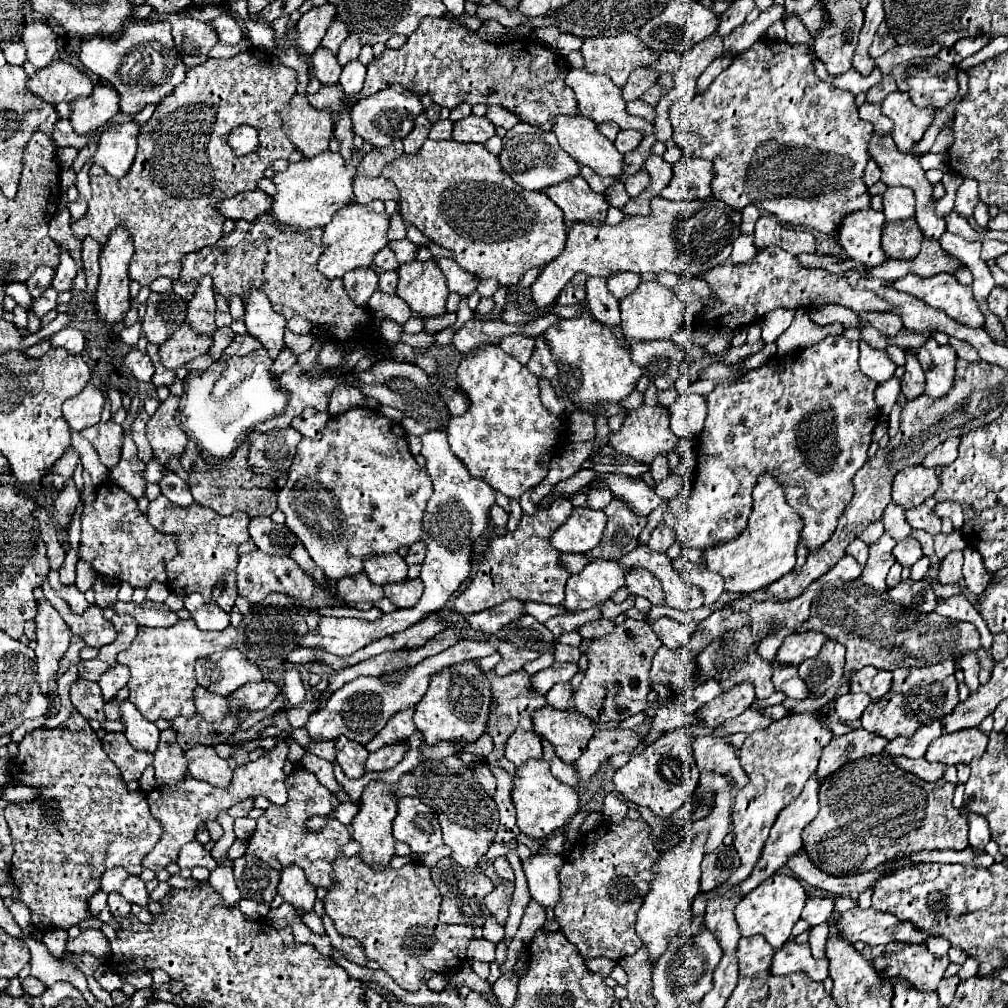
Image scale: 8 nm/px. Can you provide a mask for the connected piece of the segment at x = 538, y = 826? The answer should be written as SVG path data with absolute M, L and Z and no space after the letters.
M528 760L524 762L524 766L516 768L512 802L516 808L516 816L518 816L516 824L520 832L536 840L544 840L552 832L564 828L572 820L572 816L578 812L578 806L580 806L576 790L570 786L562 786L562 782L558 782L550 774L548 762L544 760Z

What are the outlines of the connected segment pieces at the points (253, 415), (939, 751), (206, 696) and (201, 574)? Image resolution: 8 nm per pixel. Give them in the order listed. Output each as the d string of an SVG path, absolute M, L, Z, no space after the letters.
M258 348L248 356L220 358L208 370L190 372L186 376L184 394L180 396L178 422L180 430L184 430L204 458L230 458L258 424L276 418L284 410L288 394L280 390L280 382L270 370L272 362L274 360L268 358L268 352Z
M968 728L952 734L944 734L942 738L936 738L928 750L926 760L928 762L942 762L942 764L968 764L974 758L980 758L986 750L988 736L978 728Z
M200 686L196 688L194 700L196 700L198 714L204 716L206 720L222 720L224 714L228 712L228 698L216 696L216 694L200 688Z
M158 496L148 506L148 520L162 534L176 536L178 554L168 562L168 586L176 596L188 596L192 592L200 592L204 598L212 598L212 590L218 582L224 582L224 590L218 596L218 606L224 612L232 612L236 602L236 562L238 562L238 546L250 538L248 534L248 514L234 512L230 516L220 516L212 508L190 504L188 508L172 506L168 498Z

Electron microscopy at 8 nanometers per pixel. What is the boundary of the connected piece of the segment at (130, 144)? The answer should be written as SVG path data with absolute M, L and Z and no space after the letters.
M126 122L112 126L100 136L100 146L94 154L94 162L100 164L112 178L122 178L122 174L130 170L136 156L138 130L140 126L136 122Z

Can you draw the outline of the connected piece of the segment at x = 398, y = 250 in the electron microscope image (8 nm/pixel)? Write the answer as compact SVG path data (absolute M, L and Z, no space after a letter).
M404 238L404 240L400 240L400 242L388 242L388 248L394 250L398 262L404 264L404 262L410 262L410 260L416 258L416 248L418 248L418 246L416 246L414 242L410 242L408 238Z

